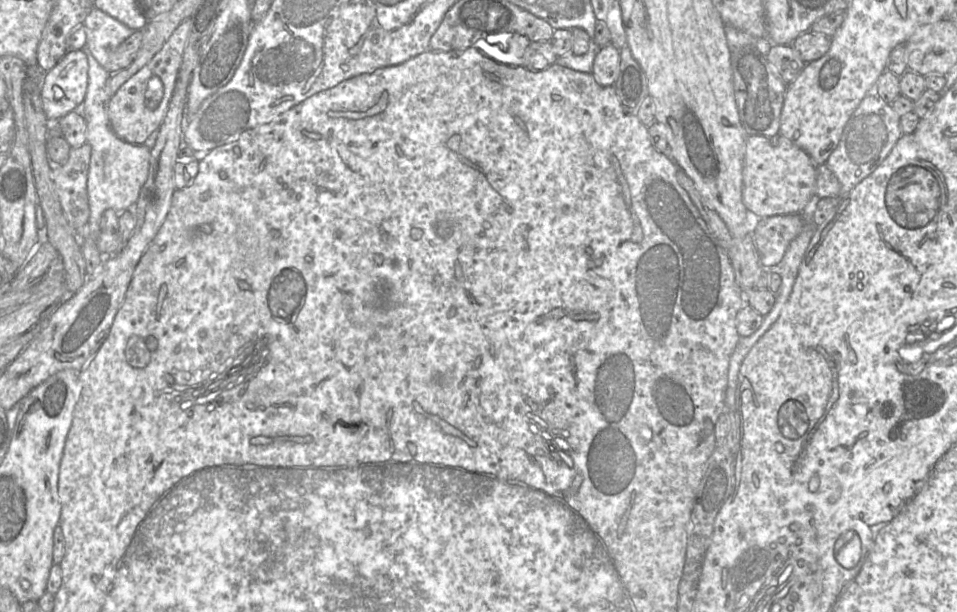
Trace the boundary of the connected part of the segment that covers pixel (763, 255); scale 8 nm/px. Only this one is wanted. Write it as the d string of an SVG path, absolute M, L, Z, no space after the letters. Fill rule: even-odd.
M786 214L762 218L752 233L762 267L778 265L790 243L800 234L805 221L802 214Z

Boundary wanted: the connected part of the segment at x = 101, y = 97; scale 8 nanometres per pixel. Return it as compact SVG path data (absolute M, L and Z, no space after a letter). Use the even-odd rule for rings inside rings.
M86 47L84 49L80 49L80 50L84 50L86 55L88 56L88 65L89 65L89 68L88 68L88 88L87 88L86 97L85 97L85 100L84 100L82 106L81 106L81 109L85 115L86 122L87 122L87 143L91 146L91 158L90 158L90 165L89 165L88 179L87 179L87 192L88 192L89 207L90 207L90 217L89 217L89 221L88 221L89 237L91 239L93 239L93 241L96 243L98 240L98 237L100 235L100 222L101 222L101 218L102 218L103 214L108 209L113 209L117 213L123 212L125 210L128 211L129 207L132 204L136 203L138 196L139 196L139 193L140 193L140 190L141 190L142 186L144 185L144 183L146 182L147 177L148 177L149 165L150 165L150 148L148 148L144 144L137 145L137 144L127 143L127 142L123 141L122 139L120 139L119 137L117 137L114 134L114 132L111 130L110 125L109 125L108 114L107 114L107 104L108 104L108 101L111 97L109 97L105 92L105 85L106 85L106 82L110 76L110 73L99 64L99 62L93 57L91 52Z

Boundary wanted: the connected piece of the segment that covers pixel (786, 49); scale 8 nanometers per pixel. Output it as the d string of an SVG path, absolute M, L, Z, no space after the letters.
M773 45L766 58L786 84L792 83L807 64L792 45Z

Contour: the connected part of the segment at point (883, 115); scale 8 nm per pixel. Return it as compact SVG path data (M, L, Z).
M873 92L868 93L851 115L838 146L826 161L826 165L841 184L842 195L848 194L872 174L889 155L902 135L900 115L878 95Z

